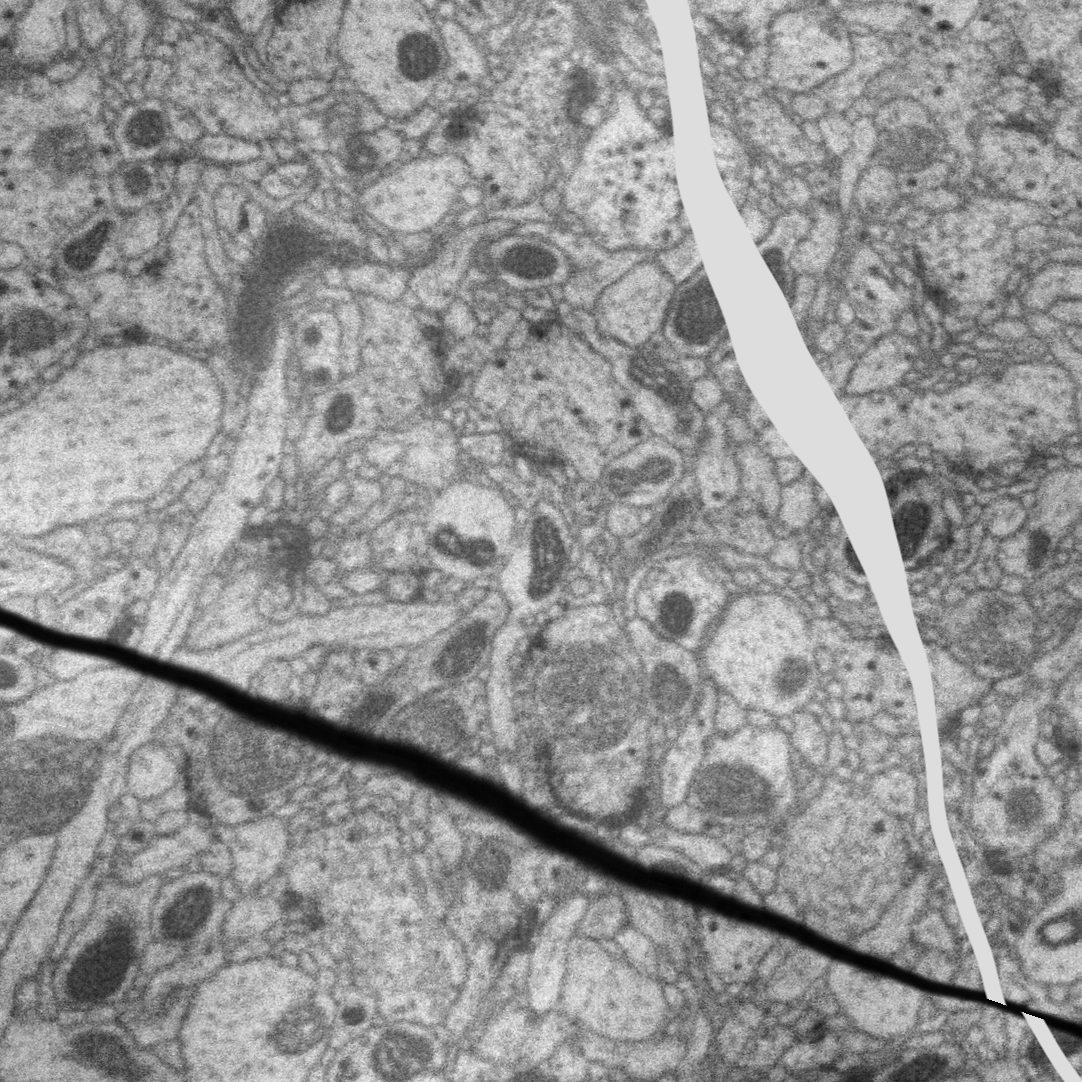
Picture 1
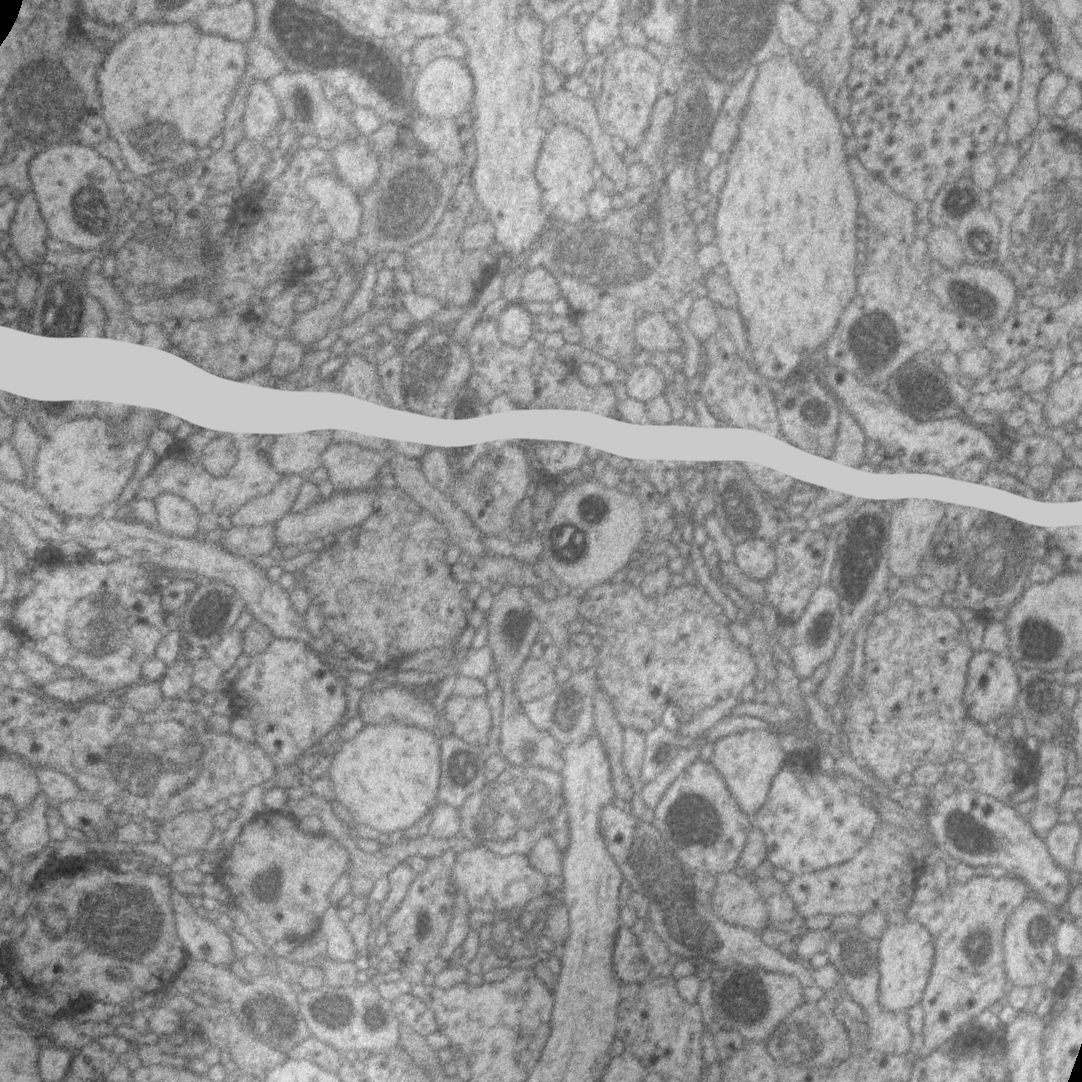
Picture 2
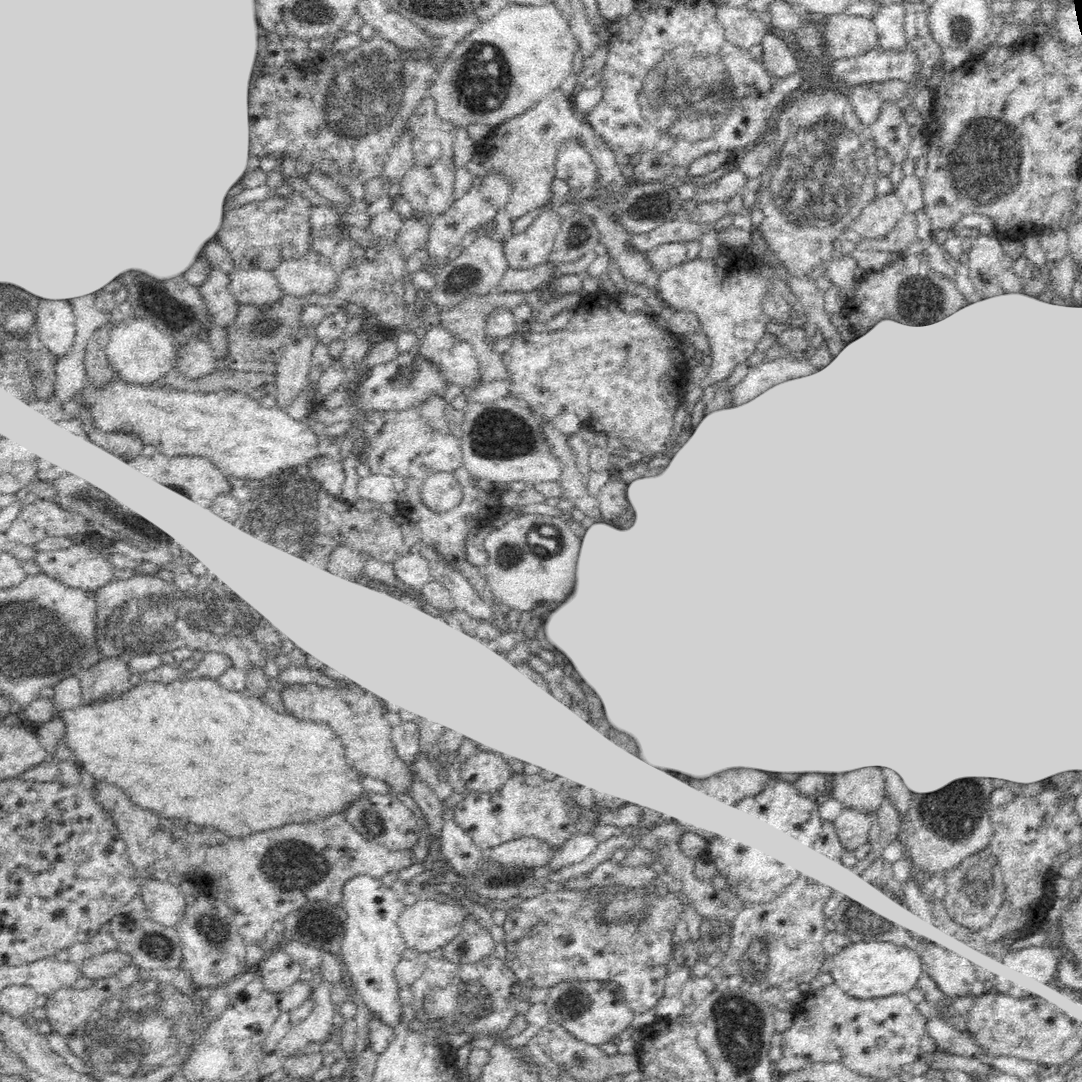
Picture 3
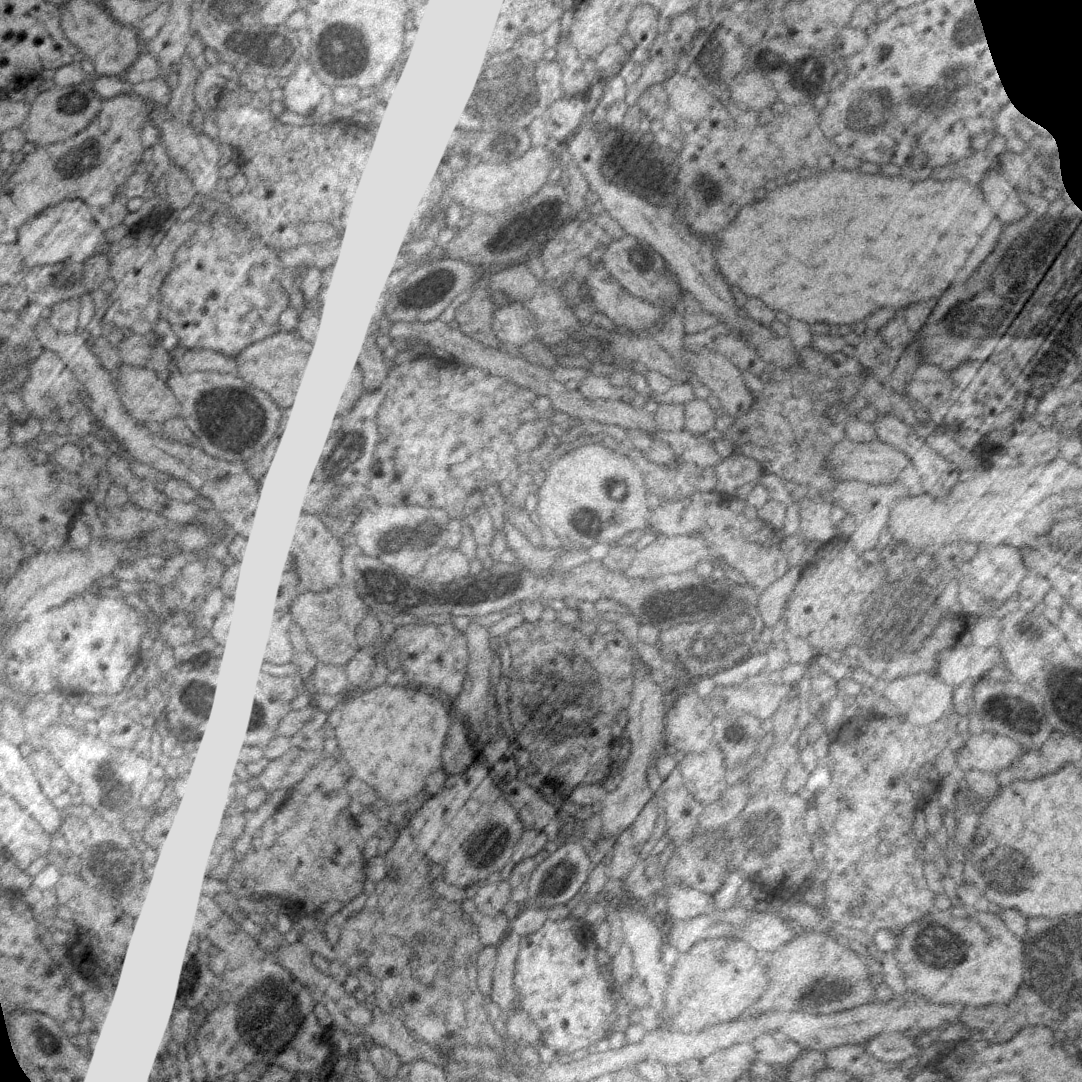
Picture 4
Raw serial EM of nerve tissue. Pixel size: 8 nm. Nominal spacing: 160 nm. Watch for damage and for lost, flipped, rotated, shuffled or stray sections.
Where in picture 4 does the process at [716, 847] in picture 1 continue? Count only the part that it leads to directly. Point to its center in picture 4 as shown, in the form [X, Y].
[518, 881]

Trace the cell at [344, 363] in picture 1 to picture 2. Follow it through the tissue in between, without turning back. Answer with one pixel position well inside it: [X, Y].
[734, 391]

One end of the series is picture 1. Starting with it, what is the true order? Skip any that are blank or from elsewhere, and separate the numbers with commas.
1, 4, 2, 3

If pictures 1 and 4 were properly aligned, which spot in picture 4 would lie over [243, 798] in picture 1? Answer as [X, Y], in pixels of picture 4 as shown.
[932, 647]

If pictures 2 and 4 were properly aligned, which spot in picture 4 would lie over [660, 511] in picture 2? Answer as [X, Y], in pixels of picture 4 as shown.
[592, 424]

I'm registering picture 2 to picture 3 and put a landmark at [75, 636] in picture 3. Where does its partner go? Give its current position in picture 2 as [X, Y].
[703, 86]

